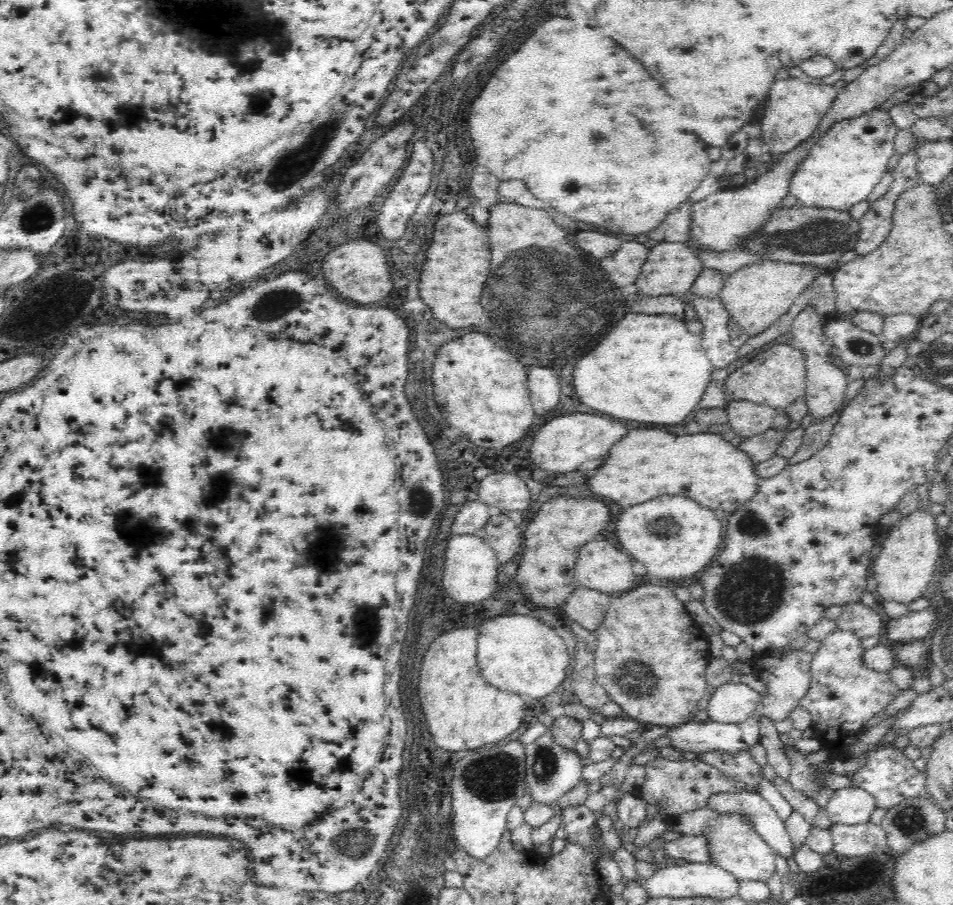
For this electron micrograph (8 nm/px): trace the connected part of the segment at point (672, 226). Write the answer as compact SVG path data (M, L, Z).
M686 201L678 209L672 210L668 217L652 232L648 238L662 242L690 242L692 201Z

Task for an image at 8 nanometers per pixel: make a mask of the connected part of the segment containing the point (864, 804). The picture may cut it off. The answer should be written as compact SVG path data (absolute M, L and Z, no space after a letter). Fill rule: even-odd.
M850 786L835 790L825 806L831 824L847 824L854 826L869 821L876 808L876 799L872 794Z

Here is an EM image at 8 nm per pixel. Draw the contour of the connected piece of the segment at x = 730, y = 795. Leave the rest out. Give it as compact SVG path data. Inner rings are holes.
M718 792L708 798L708 807L719 814L741 814L752 823L754 831L764 839L772 853L786 859L795 856L795 845L785 822L759 792Z

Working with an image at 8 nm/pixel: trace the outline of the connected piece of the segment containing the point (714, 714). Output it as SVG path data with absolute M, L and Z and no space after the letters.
M724 683L716 688L707 705L709 721L712 723L741 724L752 717L760 694L742 683Z

